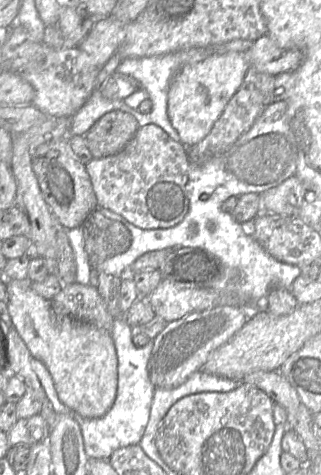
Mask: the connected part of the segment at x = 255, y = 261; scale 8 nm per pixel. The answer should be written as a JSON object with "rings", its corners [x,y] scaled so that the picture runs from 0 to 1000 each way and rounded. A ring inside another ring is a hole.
{"rings":[[[888,211],[857,215],[844,221],[829,223],[826,232],[816,236],[816,240],[794,253],[791,261],[782,265],[782,269],[760,282],[754,282],[720,307],[713,307],[701,318],[695,318],[685,324],[667,326],[651,331],[648,335],[636,337],[623,343],[604,343],[589,339],[586,345],[586,385],[583,385],[583,413],[589,419],[589,440],[586,448],[573,457],[573,461],[555,469],[551,474],[514,480],[514,482],[439,482],[414,472],[408,472],[402,465],[396,465],[383,455],[343,444],[340,440],[305,436],[305,440],[293,442],[287,448],[277,451],[277,455],[265,461],[252,478],[237,478],[227,482],[212,482],[212,503],[221,516],[221,522],[227,526],[231,545],[237,554],[237,594],[259,598],[259,600],[287,600],[290,604],[305,604],[308,594],[308,579],[315,575],[324,575],[330,579],[352,579],[371,585],[380,585],[393,581],[399,575],[399,564],[442,537],[474,531],[474,528],[492,528],[505,524],[520,522],[551,522],[551,520],[617,520],[629,522],[657,535],[664,535],[685,552],[688,560],[698,566],[698,581],[692,585],[692,577],[685,581],[685,589],[667,598],[664,608],[679,608],[688,613],[710,613],[732,611],[735,623],[745,625],[751,632],[760,632],[760,638],[788,640],[791,644],[813,646],[813,638],[822,638],[822,651],[826,651],[826,629],[838,617],[838,613],[847,606],[857,604],[879,604],[897,611],[907,611],[910,598],[916,589],[935,581],[938,571],[935,564],[922,558],[907,558],[894,554],[882,554],[847,541],[841,535],[835,535],[816,518],[788,501],[782,491],[769,484],[766,474],[754,474],[741,469],[717,448],[704,448],[692,442],[692,429],[704,419],[723,413],[745,415],[751,411],[769,408],[769,406],[801,406],[813,408],[844,396],[854,396],[866,389],[872,389],[879,383],[894,379],[900,373],[913,371],[922,362],[922,349],[925,349],[925,335],[928,335],[928,307],[925,297],[916,280],[910,278],[897,253],[894,253],[894,217]]]}

